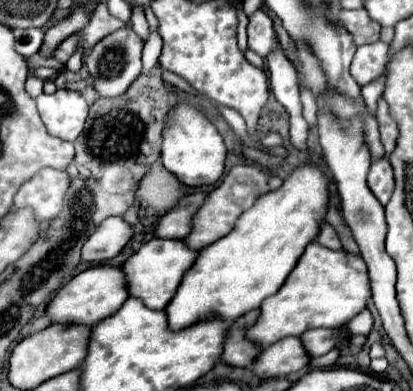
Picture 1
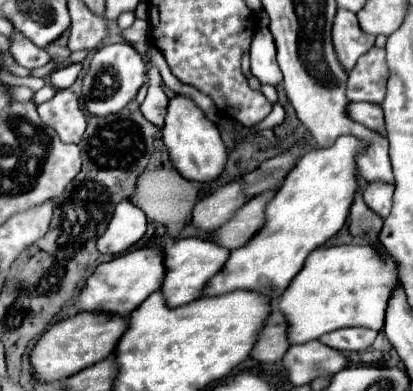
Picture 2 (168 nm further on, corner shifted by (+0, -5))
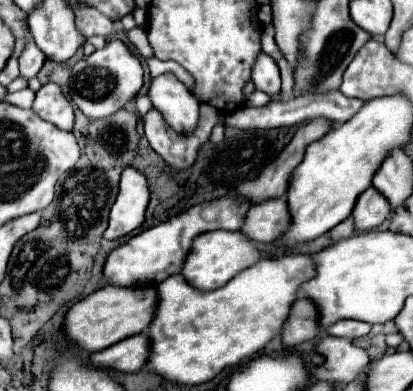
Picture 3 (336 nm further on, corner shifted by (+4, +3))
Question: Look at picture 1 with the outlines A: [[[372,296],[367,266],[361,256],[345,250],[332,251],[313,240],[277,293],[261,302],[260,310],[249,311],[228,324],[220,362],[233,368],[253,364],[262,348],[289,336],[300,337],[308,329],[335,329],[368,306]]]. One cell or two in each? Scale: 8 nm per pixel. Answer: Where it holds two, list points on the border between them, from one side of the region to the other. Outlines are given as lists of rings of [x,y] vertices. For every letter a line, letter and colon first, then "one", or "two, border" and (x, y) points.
A: two, border (260, 310), (255, 320), (246, 329), (245, 337), (261, 348)

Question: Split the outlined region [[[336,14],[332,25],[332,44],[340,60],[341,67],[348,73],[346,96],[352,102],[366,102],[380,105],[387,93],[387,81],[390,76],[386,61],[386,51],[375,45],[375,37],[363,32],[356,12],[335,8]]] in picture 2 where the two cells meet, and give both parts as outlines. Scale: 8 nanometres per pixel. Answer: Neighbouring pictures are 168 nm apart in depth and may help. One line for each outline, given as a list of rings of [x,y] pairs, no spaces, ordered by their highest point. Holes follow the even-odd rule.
[[[335,8],[336,14],[332,25],[332,44],[345,73],[354,68],[357,59],[375,45],[375,37],[363,32],[356,12]]]
[[[373,46],[357,59],[354,68],[348,72],[346,96],[350,103],[383,103],[389,76],[386,51],[384,48]]]

